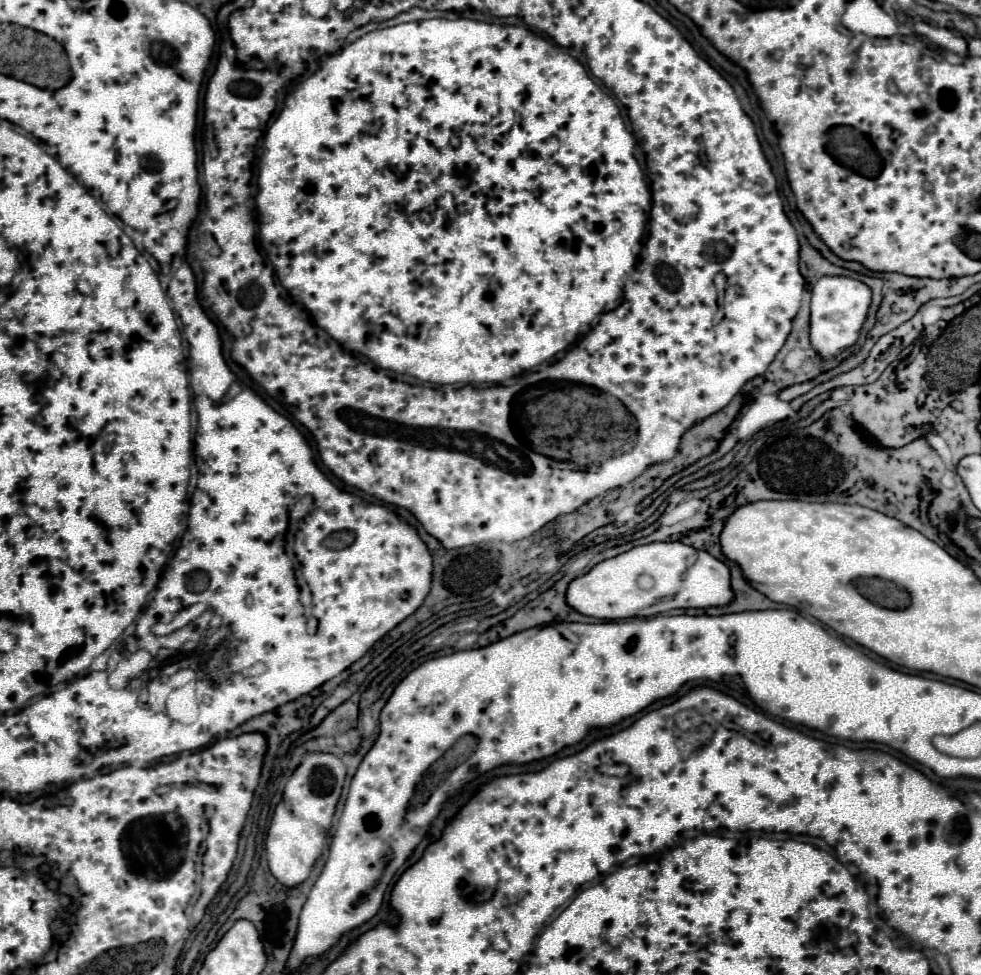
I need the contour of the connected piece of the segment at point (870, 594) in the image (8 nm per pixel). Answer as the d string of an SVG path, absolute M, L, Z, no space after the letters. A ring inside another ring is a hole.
M866 576L866 578L856 578L854 586L860 596L870 600L872 604L888 610L906 610L912 602L910 592L888 578L876 578L876 576Z

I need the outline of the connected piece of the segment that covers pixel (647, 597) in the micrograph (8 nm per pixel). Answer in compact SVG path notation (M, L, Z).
M652 542L604 560L588 574L572 580L566 594L572 608L600 620L648 618L672 608L724 606L732 598L730 568L706 550L694 550L682 542Z

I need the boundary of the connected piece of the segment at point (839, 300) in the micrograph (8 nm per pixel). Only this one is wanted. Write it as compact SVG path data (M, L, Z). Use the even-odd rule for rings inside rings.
M822 276L812 288L810 302L810 344L822 360L838 356L842 350L856 344L862 324L868 318L872 290L868 284L848 276Z

